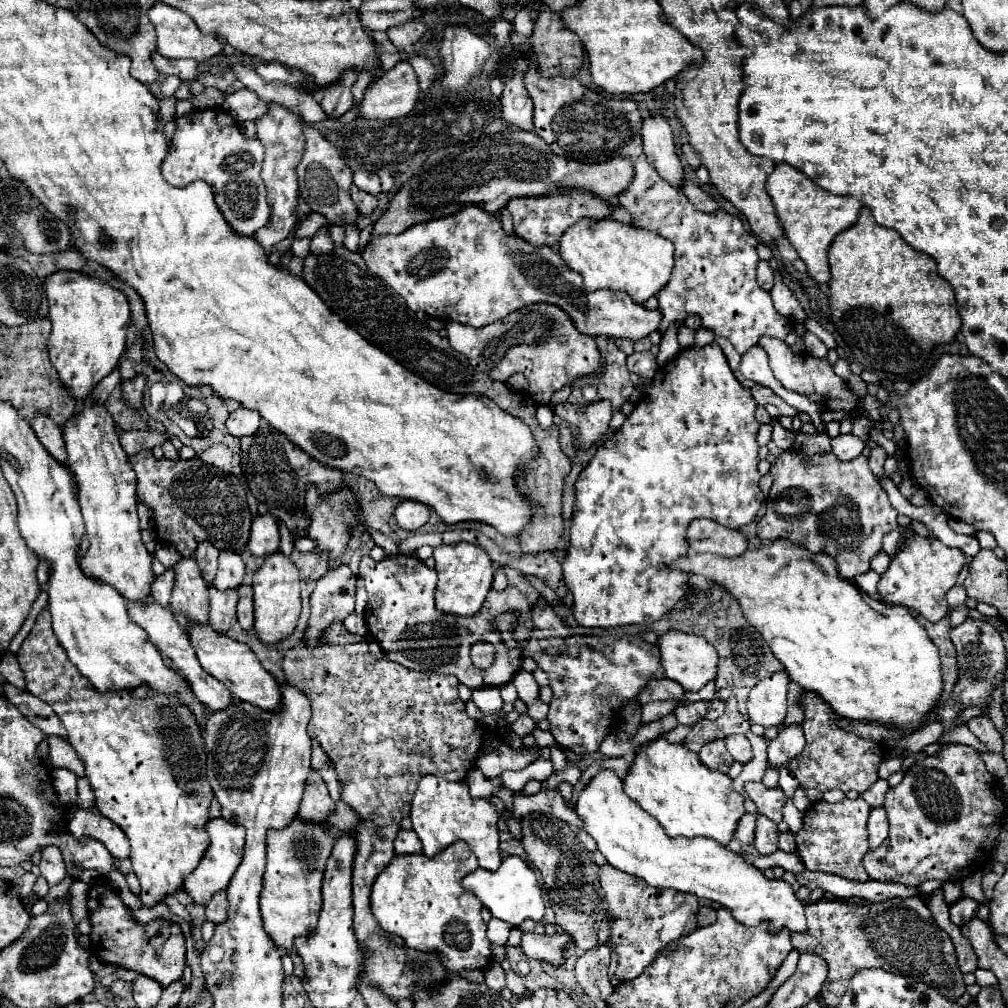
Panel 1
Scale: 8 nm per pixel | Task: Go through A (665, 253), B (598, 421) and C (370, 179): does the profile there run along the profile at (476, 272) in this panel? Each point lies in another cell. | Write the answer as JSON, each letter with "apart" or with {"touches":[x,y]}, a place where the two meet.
{"A":{"touches":[597,288]},"B":"apart","C":"apart"}

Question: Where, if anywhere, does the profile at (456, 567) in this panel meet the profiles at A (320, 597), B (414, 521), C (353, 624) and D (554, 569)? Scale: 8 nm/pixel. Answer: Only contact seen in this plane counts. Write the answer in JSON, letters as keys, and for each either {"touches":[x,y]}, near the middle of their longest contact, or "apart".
{"A":"apart","B":"apart","C":"apart","D":{"touches":[473,543]}}

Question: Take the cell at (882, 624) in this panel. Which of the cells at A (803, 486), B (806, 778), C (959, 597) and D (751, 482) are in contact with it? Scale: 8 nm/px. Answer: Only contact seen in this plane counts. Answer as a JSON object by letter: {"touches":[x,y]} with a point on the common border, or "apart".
{"A":{"touches":[813,553]},"B":{"touches":[824,702]},"C":"apart","D":{"touches":[679,568]}}

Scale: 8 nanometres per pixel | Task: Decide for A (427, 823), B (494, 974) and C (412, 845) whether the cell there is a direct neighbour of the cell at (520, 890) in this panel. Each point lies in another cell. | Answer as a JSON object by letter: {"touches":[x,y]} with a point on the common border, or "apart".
{"A":{"touches":[491,870]},"B":"apart","C":"apart"}

